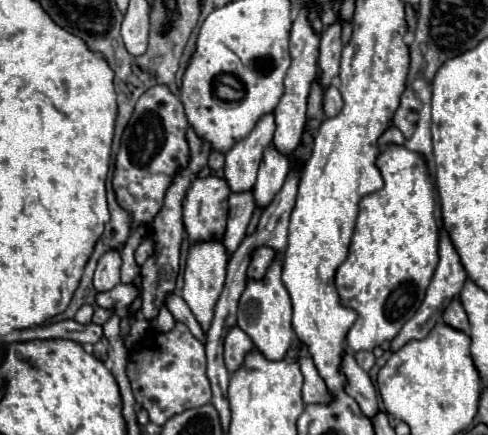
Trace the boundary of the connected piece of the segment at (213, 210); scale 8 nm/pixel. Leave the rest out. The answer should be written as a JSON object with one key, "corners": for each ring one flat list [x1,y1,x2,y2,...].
{"corners":[[220,176,196,178,184,198,184,226,190,240,220,238,228,218,230,186]]}

